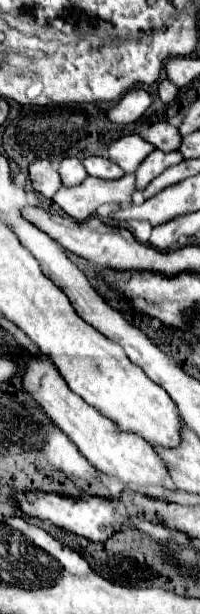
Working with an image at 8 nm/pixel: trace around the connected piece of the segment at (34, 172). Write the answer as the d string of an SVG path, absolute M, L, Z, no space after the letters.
M37 160L29 164L29 178L35 188L45 198L53 198L53 194L61 188L61 178L49 160Z

